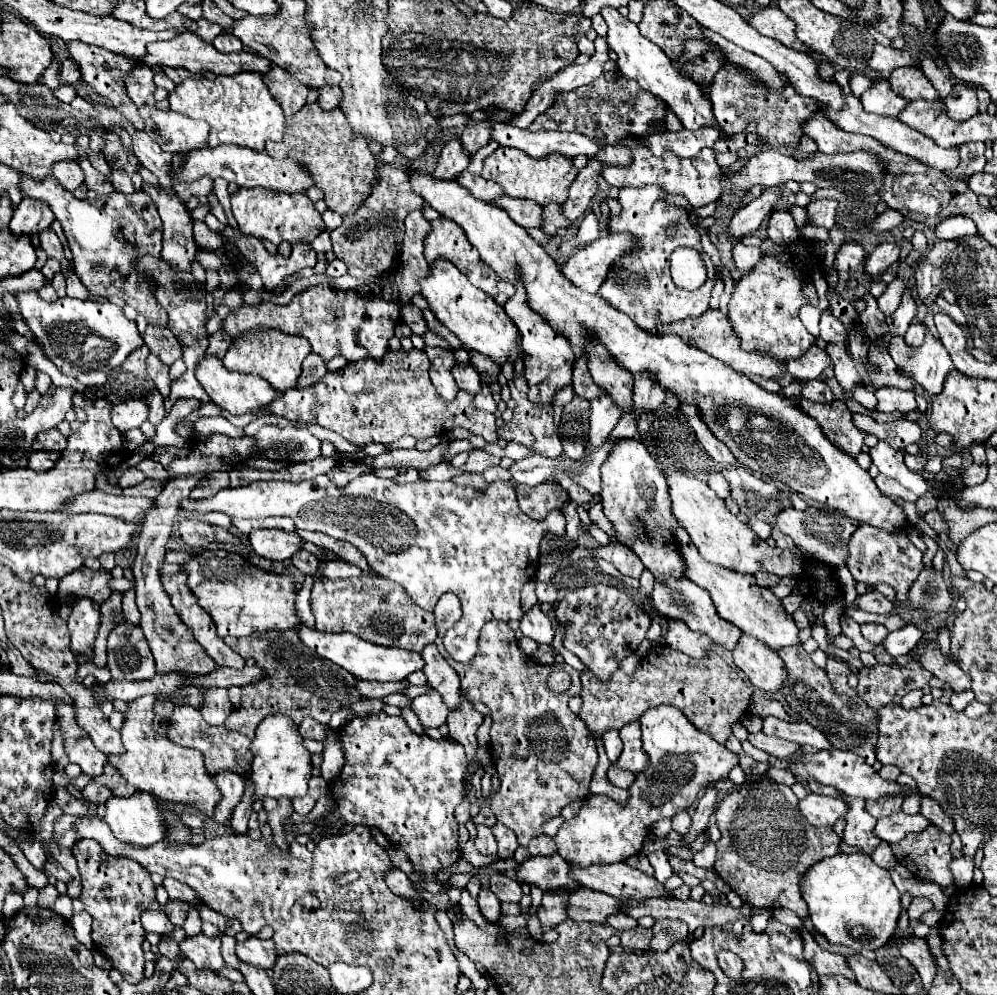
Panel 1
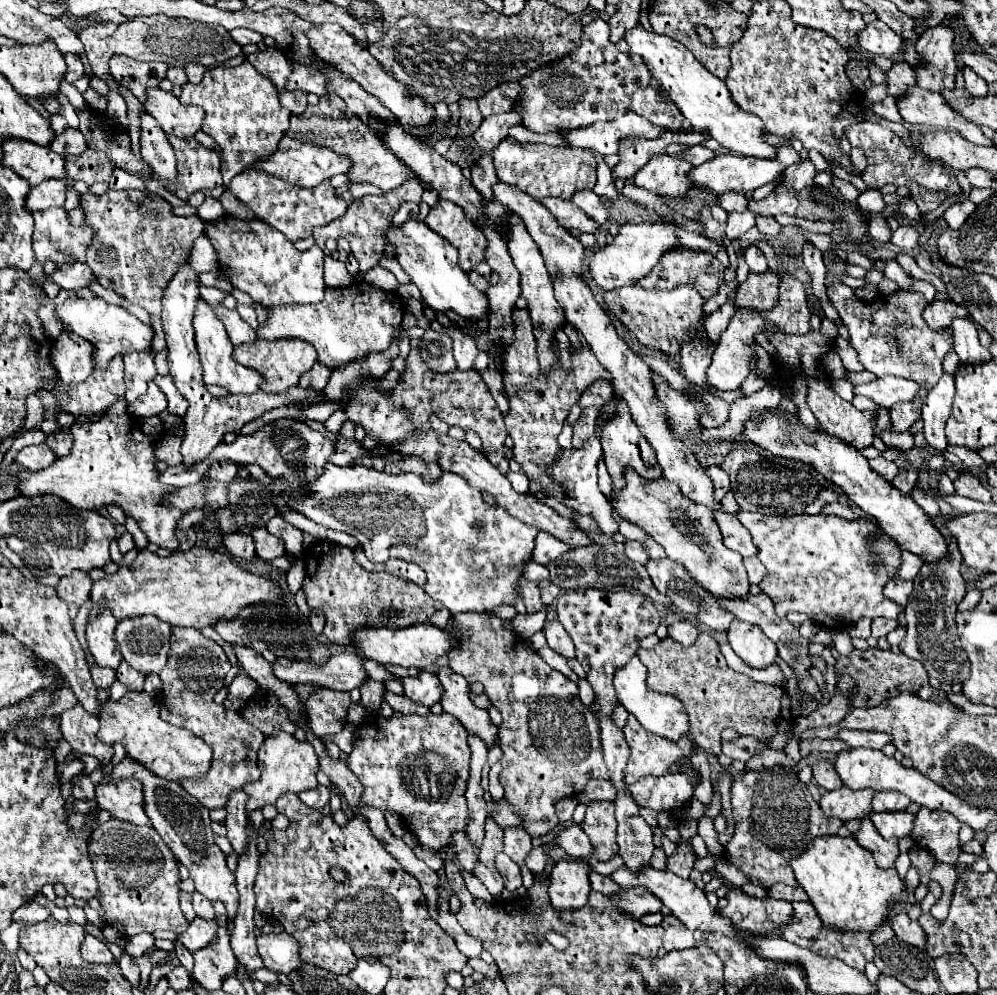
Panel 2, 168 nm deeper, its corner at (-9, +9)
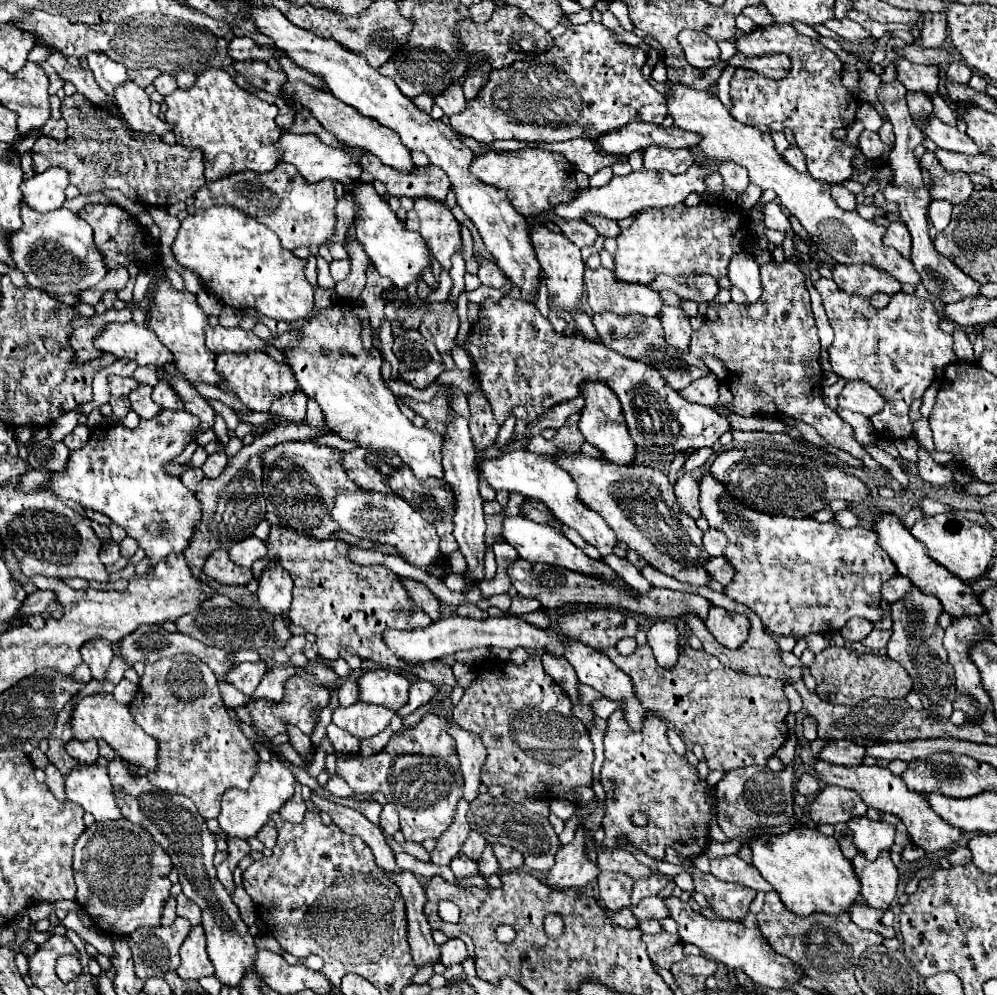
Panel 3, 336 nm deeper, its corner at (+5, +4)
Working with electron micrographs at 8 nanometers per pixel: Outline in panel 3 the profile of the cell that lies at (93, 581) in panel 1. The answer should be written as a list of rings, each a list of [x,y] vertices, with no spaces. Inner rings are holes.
[[[44,589],[44,591],[36,591],[32,595],[28,595],[28,601],[24,603],[24,613],[28,615],[40,615],[46,609],[50,609],[52,605],[58,603],[58,597],[54,591]]]

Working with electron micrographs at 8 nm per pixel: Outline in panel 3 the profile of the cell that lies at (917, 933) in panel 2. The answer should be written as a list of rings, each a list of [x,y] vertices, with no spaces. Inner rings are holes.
[[[858,897],[856,903],[854,903],[852,909],[850,909],[850,919],[852,919],[858,927],[868,929],[868,931],[876,931],[876,933],[880,933],[882,937],[892,939],[892,937],[896,935],[896,931],[894,931],[894,927],[884,927],[884,925],[878,921],[878,919],[882,919],[882,915],[884,915],[882,909],[868,907],[868,903],[866,903],[862,897]]]

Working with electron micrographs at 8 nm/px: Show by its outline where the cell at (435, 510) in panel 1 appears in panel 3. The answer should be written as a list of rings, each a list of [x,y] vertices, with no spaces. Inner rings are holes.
[[[358,487],[354,491],[336,489],[332,519],[340,525],[342,531],[352,533],[360,541],[372,541],[376,545],[392,545],[406,563],[426,571],[428,575],[432,575],[430,569],[438,565],[440,537],[436,533],[436,527],[424,521],[420,511],[414,509],[396,493],[384,493],[384,491],[364,489],[364,487]]]

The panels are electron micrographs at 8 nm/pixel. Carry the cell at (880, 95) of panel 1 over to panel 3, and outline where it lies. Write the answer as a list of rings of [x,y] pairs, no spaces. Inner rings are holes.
[[[934,113],[928,115],[928,121],[924,123],[922,131],[924,131],[924,135],[928,135],[928,139],[932,139],[942,149],[958,151],[958,153],[962,151],[962,153],[968,153],[968,155],[980,153],[976,143],[966,133],[960,133],[954,125],[942,123]]]

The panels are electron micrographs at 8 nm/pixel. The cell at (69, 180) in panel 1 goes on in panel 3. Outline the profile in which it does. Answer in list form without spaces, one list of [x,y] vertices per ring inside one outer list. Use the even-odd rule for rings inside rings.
[[[48,119],[46,125],[42,127],[42,133],[44,133],[44,137],[50,137],[54,141],[66,141],[66,123],[62,119],[58,119],[58,121]]]

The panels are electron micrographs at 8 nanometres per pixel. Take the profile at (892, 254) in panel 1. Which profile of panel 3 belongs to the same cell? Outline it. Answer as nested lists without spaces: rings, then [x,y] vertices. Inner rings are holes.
[[[896,221],[896,223],[890,223],[888,225],[888,231],[884,235],[884,245],[886,247],[894,247],[900,255],[904,257],[910,257],[910,237],[908,237],[908,229],[904,223]]]

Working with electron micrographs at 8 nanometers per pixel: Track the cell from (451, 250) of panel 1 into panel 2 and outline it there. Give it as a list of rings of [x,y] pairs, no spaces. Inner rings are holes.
[[[440,198],[438,204],[430,208],[424,222],[434,228],[434,232],[444,236],[454,248],[458,248],[458,264],[464,272],[476,270],[476,266],[484,260],[486,238],[482,230],[470,218],[466,218],[458,204]]]

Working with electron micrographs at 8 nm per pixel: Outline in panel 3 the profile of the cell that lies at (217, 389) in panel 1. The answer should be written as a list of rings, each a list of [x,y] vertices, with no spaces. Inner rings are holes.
[[[162,281],[154,293],[154,303],[146,311],[148,311],[148,327],[174,353],[174,361],[188,381],[202,381],[208,385],[218,385],[220,381],[224,381],[224,377],[220,377],[214,371],[216,355],[204,343],[208,315],[198,305],[194,293],[176,291],[170,285],[170,281]]]

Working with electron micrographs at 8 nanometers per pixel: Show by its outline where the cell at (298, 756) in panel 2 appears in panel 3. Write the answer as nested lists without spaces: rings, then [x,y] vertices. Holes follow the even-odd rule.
[[[272,753],[272,759],[268,763],[258,761],[256,763],[256,775],[252,777],[250,787],[246,791],[228,789],[222,795],[222,813],[218,815],[218,823],[220,823],[222,831],[228,837],[240,837],[240,839],[256,837],[256,833],[266,825],[270,813],[278,811],[294,795],[296,783],[298,783],[296,775],[280,761],[280,757],[276,753]]]

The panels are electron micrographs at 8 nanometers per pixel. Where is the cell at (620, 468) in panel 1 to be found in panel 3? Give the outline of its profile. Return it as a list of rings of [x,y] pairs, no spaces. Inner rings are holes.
[[[600,381],[596,383],[586,383],[582,385],[582,395],[586,399],[586,405],[580,413],[580,431],[584,435],[584,439],[594,445],[604,459],[614,461],[618,465],[630,465],[636,459],[636,443],[632,441],[626,421],[624,421],[624,413],[620,407],[618,397]]]

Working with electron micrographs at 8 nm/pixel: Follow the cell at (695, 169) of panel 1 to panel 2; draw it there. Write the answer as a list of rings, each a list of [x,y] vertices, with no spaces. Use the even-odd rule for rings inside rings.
[[[692,146],[690,150],[686,150],[686,152],[678,154],[678,156],[688,160],[692,166],[700,166],[706,160],[712,160],[716,154],[712,150],[708,150],[708,148],[704,148],[704,146]]]

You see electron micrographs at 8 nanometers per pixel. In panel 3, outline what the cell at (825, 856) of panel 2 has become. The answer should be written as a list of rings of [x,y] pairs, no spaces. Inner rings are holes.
[[[794,827],[788,833],[766,839],[752,839],[752,863],[762,877],[778,891],[786,909],[800,917],[812,913],[824,913],[838,917],[847,912],[857,896],[861,885],[850,861],[842,855],[834,837],[826,837],[818,829]]]

